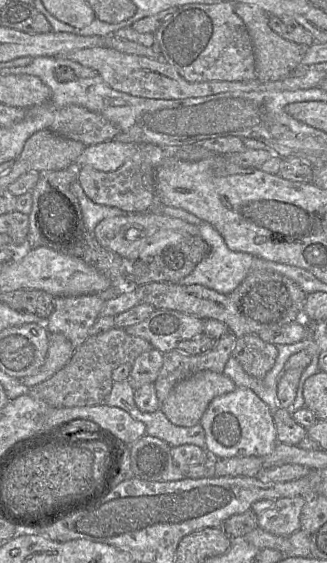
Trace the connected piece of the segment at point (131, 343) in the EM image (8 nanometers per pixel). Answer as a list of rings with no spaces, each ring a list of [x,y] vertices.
[[[113,327],[98,335],[88,336],[84,343],[75,349],[68,363],[52,377],[28,390],[34,399],[46,403],[51,408],[84,407],[104,404],[112,389],[112,372],[122,364],[133,364],[142,353],[153,348],[143,338],[132,336],[124,329]]]

